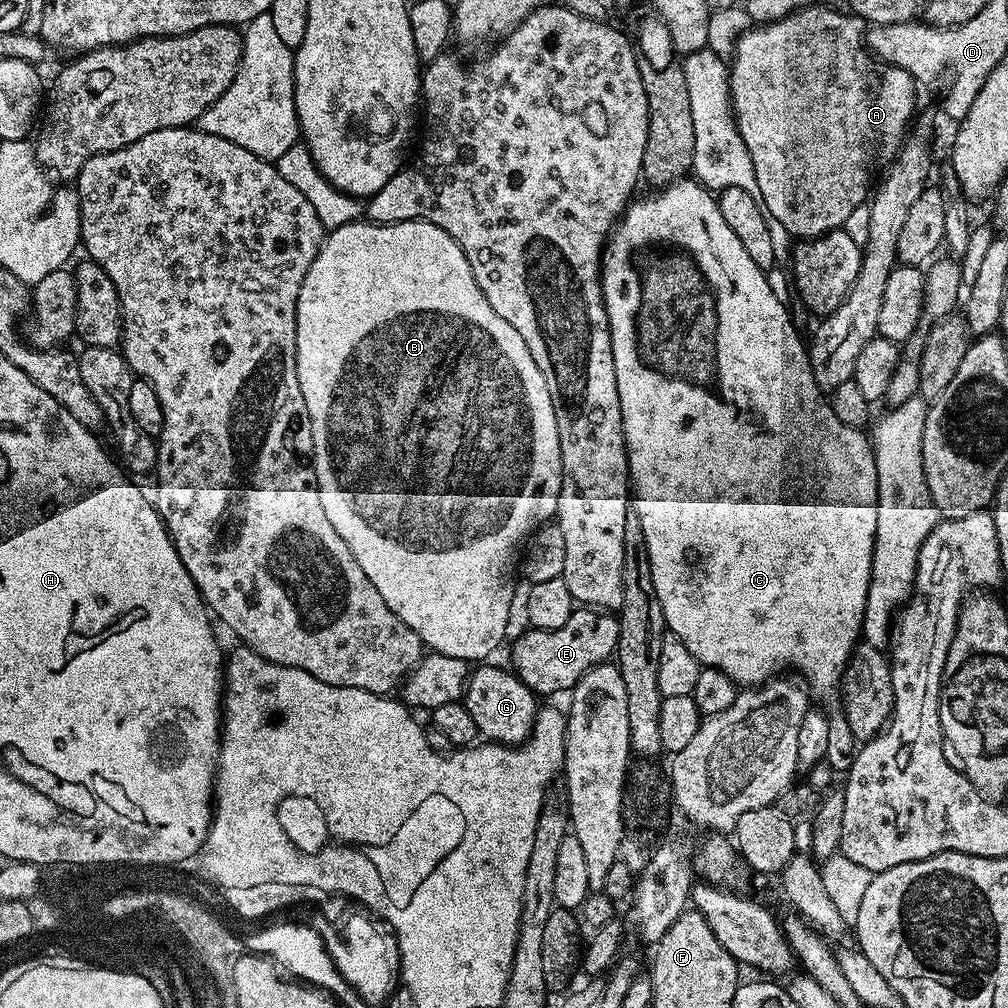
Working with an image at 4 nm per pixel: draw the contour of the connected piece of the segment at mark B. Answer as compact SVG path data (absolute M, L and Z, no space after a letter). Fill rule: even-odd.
M403 220L397 224L373 224L371 222L350 222L341 228L331 229L324 237L324 245L318 250L310 270L306 270L306 278L302 282L302 290L298 294L298 310L296 311L298 322L298 350L296 351L296 365L298 366L298 386L302 386L302 398L306 398L306 410L310 414L312 423L312 455L310 457L316 470L316 489L320 491L322 507L326 510L326 518L330 518L330 526L338 530L342 542L350 546L350 554L358 558L358 566L362 566L362 574L370 578L374 590L382 594L382 602L418 634L420 643L431 651L441 652L450 658L462 658L469 662L480 662L488 656L504 640L508 632L508 619L512 616L512 599L516 596L516 576L518 580L518 553L528 537L540 527L549 523L556 515L558 506L558 494L560 493L560 443L558 442L558 422L554 418L554 402L550 402L550 390L546 390L546 378L542 378L542 370L538 370L538 362L530 358L530 350L526 350L526 342L522 342L522 334L506 322L486 302L486 294L478 286L474 278L474 270L470 270L470 262L466 262L466 254L438 226L434 226L425 220Z

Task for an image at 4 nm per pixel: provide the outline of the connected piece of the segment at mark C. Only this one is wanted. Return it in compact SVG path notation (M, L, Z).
M681 178L676 183L653 191L651 194L653 196L644 196L641 200L639 198L633 199L625 208L616 227L612 229L604 245L604 255L600 265L600 289L604 295L604 309L608 319L610 342L614 354L614 378L618 382L618 400L622 410L622 430L628 451L628 479L631 491L634 493L634 511L642 524L642 534L646 538L646 550L650 558L650 574L654 574L654 590L658 594L658 602L662 606L667 631L684 643L686 650L690 650L690 654L694 654L694 658L700 665L722 670L722 674L730 677L737 686L759 685L762 680L760 668L772 668L775 664L788 664L793 660L800 667L800 672L804 675L805 680L803 683L813 697L828 696L831 692L833 695L839 689L844 668L848 665L848 659L852 657L852 651L856 649L856 645L861 639L864 627L864 611L866 610L866 594L870 590L874 538L878 530L878 470L874 466L872 441L867 431L851 428L842 422L838 422L838 418L834 418L831 403L814 382L814 374L810 370L810 362L808 361L808 349L805 341L800 341L800 336L796 333L791 318L788 317L789 309L782 302L778 302L778 298L774 298L765 269L755 264L750 258L750 254L746 254L742 242L738 242L734 230L730 230L730 226L726 226L726 218L722 218L722 210L717 197L692 178Z

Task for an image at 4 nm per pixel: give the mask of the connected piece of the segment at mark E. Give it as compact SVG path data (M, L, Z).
M573 607L566 626L554 630L529 627L512 644L511 671L537 697L552 696L555 692L571 693L584 675L599 664L607 664L615 657L620 621L611 611Z

